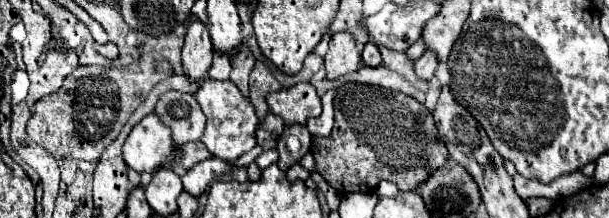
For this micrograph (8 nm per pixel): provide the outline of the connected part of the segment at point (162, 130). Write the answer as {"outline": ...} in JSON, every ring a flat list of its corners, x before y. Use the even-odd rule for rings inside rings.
{"outline":[[151,113,143,117,129,133,123,145,123,159,137,173,153,171,171,161,175,147,171,129]]}

